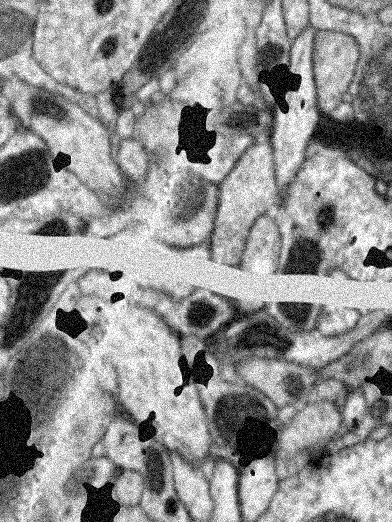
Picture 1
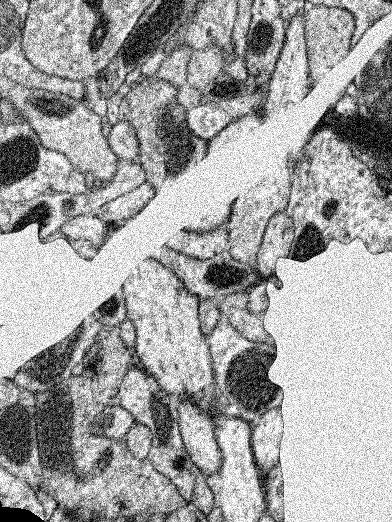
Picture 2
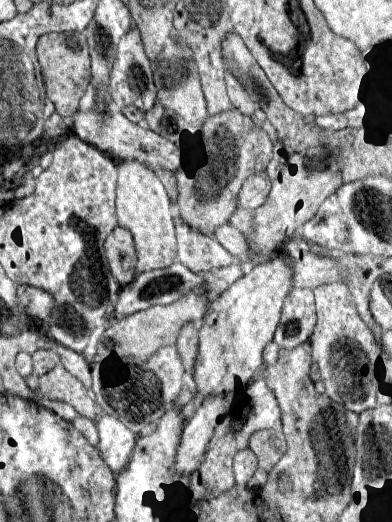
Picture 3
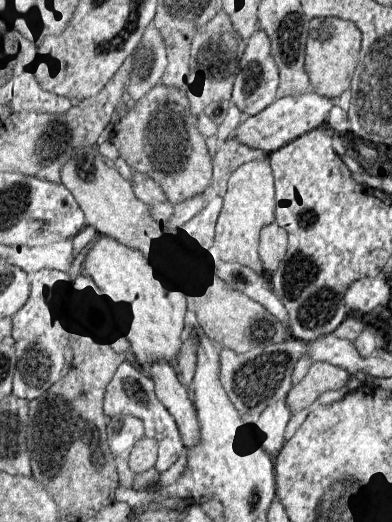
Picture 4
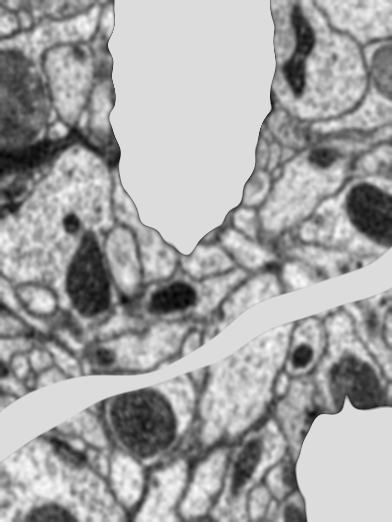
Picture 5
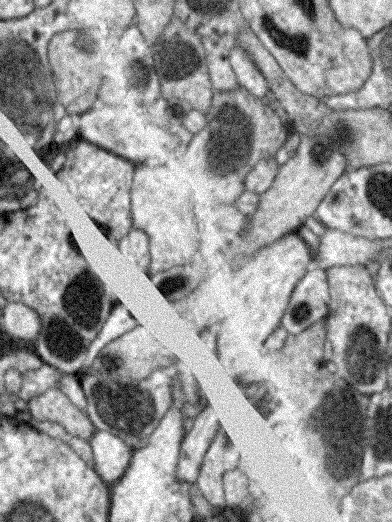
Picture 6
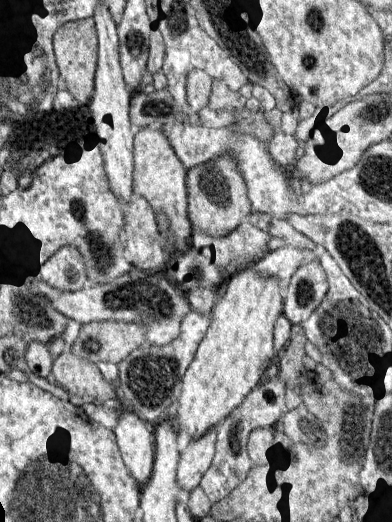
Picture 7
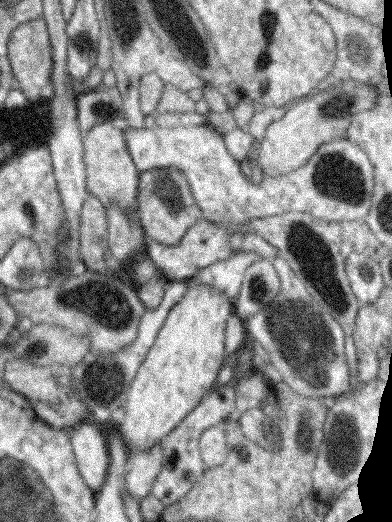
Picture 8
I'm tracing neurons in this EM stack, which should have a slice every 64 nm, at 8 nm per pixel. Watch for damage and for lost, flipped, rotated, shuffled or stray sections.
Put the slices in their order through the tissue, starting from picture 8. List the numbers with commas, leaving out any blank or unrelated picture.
8, 7, 1, 2, 5, 3, 6, 4

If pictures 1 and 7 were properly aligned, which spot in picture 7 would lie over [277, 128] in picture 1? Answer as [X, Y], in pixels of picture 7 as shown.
[130, 119]

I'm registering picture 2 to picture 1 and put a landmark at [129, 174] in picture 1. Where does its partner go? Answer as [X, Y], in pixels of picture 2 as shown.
[117, 147]

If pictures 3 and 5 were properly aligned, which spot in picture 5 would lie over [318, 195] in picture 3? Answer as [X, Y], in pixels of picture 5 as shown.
[316, 197]

